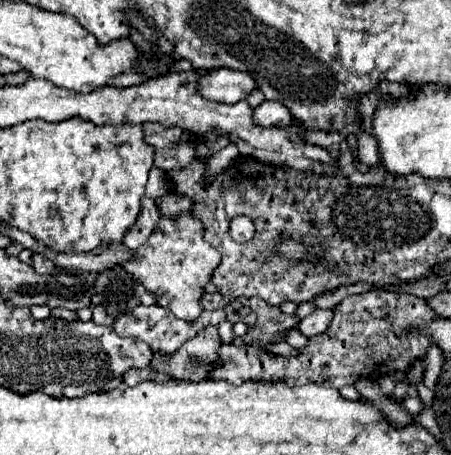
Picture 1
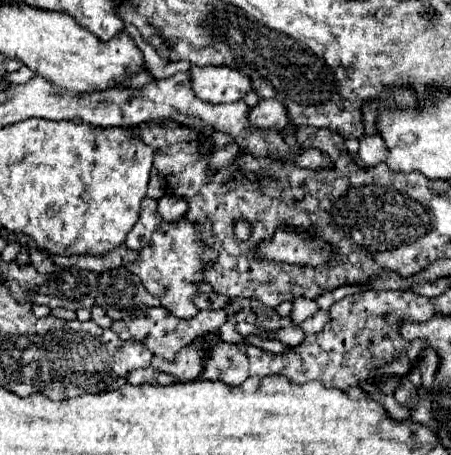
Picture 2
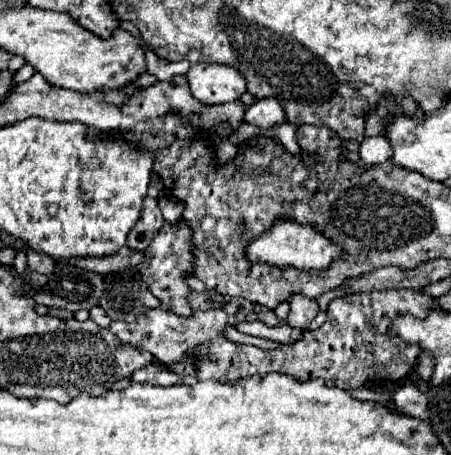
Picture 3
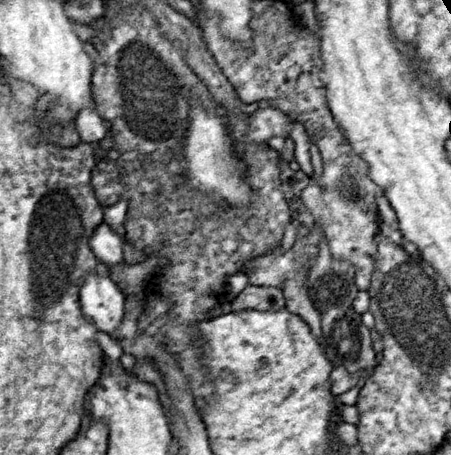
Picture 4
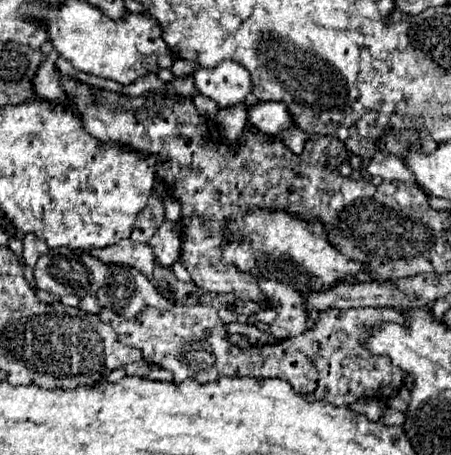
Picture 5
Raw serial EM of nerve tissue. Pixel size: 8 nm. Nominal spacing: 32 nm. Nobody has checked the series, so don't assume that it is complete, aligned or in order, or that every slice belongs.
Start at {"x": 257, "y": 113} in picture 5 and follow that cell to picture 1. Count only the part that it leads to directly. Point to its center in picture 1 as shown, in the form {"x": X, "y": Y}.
{"x": 272, "y": 114}

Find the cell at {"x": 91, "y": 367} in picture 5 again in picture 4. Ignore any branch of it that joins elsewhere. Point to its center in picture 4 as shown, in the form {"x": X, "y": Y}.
{"x": 418, "y": 393}

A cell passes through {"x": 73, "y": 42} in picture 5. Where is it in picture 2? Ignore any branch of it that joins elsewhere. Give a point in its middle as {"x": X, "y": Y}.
{"x": 53, "y": 46}

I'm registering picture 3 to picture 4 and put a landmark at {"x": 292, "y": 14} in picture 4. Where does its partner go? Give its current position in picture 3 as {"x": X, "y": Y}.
{"x": 388, "y": 381}

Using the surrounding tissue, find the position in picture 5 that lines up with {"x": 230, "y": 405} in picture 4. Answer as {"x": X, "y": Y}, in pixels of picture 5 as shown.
{"x": 72, "y": 139}

